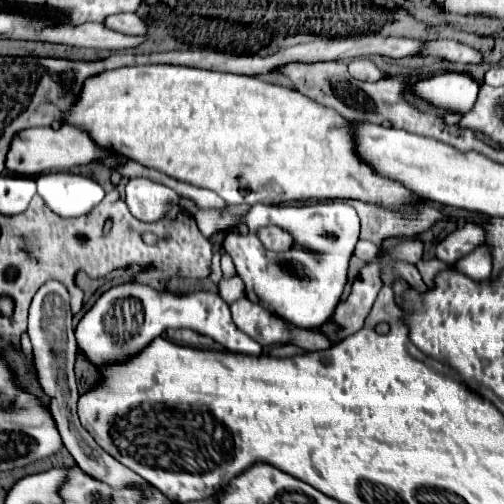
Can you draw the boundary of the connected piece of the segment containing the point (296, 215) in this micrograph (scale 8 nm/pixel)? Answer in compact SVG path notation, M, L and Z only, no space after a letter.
M334 201L316 205L254 205L244 217L246 225L266 227L270 223L294 237L292 247L280 253L266 249L258 239L258 231L248 231L248 235L231 231L236 221L226 211L198 211L196 221L204 237L226 231L223 248L232 255L236 271L246 285L246 297L252 303L260 303L278 317L304 329L324 325L334 313L344 293L348 263L360 235L360 219L354 207Z

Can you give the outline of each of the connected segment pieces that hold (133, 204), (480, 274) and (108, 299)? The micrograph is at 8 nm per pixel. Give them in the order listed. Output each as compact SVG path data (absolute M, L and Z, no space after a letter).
M134 177L126 185L126 203L130 213L140 221L160 221L178 199L170 187L144 177Z
M482 243L472 253L468 253L464 259L460 259L456 267L476 281L488 279L492 271L492 245Z
M132 281L114 285L98 297L98 301L80 319L76 327L76 341L92 363L102 365L134 355L140 349L144 349L154 337L162 335L166 329L180 329L180 327L188 327L198 333L210 335L216 343L220 343L228 351L246 353L246 355L262 353L262 345L256 343L250 335L244 335L244 331L236 327L228 303L218 293L192 291L186 295L174 295L170 291L160 293L154 287Z

